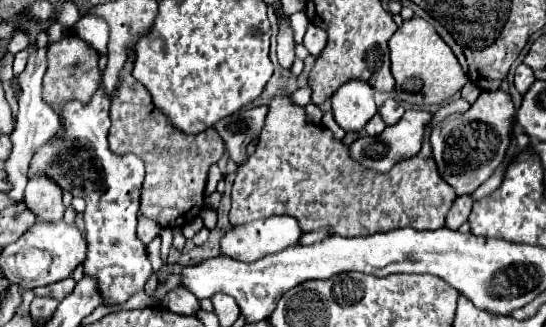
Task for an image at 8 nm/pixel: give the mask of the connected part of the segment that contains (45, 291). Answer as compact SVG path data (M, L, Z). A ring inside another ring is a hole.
M69 277L69 279L57 281L57 283L51 283L51 285L45 285L45 287L35 287L33 293L37 297L53 297L57 301L63 301L73 291L73 285L75 285L75 281Z

